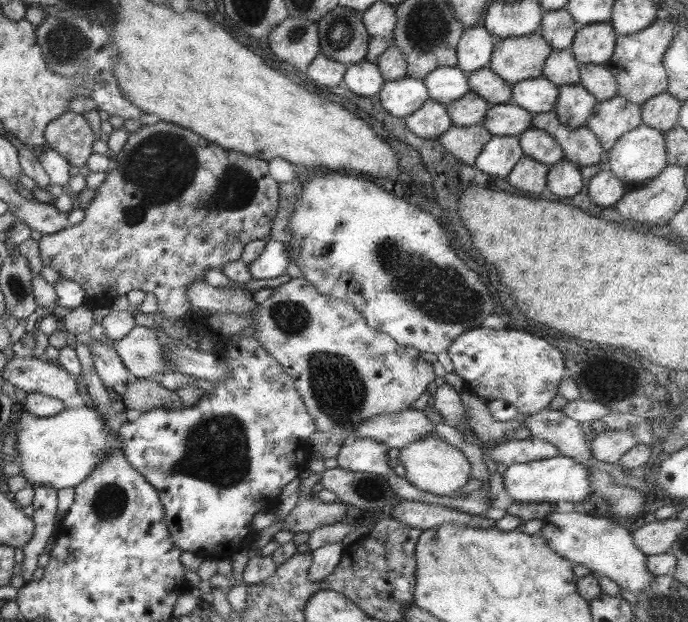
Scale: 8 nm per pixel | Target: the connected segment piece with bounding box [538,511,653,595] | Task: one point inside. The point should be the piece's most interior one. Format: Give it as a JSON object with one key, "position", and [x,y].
{"position":[599,543]}

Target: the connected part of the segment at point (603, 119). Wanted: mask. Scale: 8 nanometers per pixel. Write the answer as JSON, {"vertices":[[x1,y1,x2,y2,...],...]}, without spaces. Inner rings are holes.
{"vertices":[[616,94,613,98,598,102,593,107,585,126,589,128,589,131,595,135,595,138,601,144,604,156,623,134,626,134,629,130,634,130,641,124,640,105,629,103,626,98,621,98]]}

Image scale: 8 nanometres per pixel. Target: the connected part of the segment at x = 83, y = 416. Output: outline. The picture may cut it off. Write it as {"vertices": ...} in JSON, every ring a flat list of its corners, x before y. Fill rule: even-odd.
{"vertices":[[91,407,63,410,50,417,38,417,24,410,16,417,14,443,20,475,31,486,50,486,55,490,74,488,95,466,109,447,122,450,116,430,107,425]]}

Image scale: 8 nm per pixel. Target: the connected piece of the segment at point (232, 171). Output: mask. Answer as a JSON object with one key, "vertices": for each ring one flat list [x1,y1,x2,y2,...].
{"vertices":[[159,121,151,126,139,128,137,132,128,136,121,150,111,158,113,158,113,165,109,169,109,174,94,191,93,200,84,210,83,219,74,225,66,226,59,232,42,236,36,241,41,264,43,267,48,266,62,278,76,282,84,290,84,303,90,309,109,305,117,296,123,296,129,290,142,290,144,293,154,294,158,313,177,325,192,310,185,294,187,285,195,280,203,280,205,270,209,268,221,270,223,266,237,260,247,242,261,240,270,233,279,206,278,182,269,175,265,161,247,157,233,150,224,150,221,146,169,122]]}

